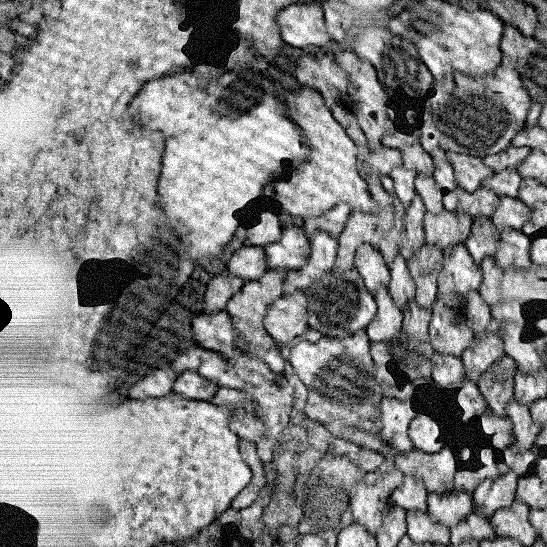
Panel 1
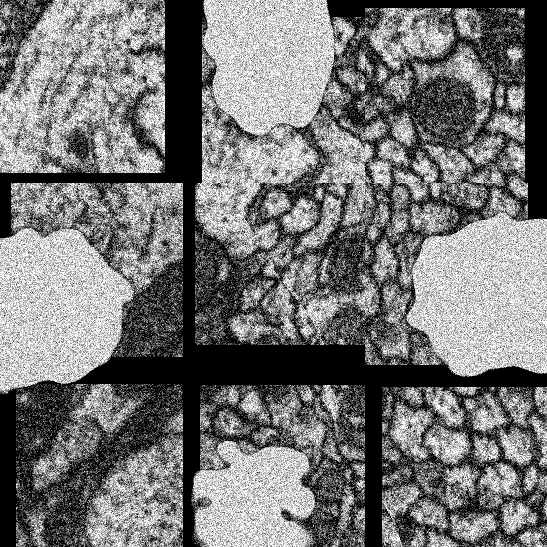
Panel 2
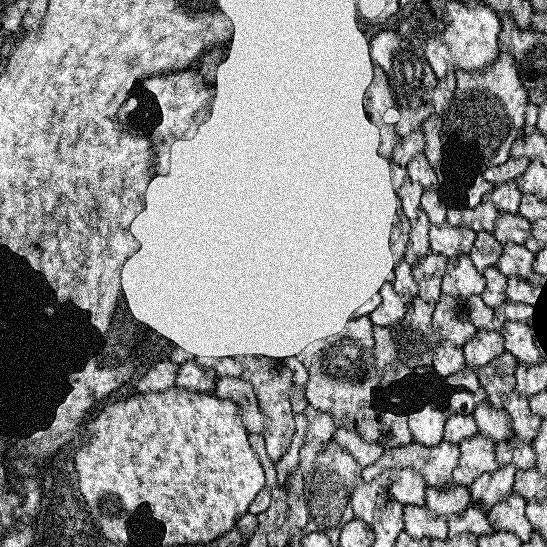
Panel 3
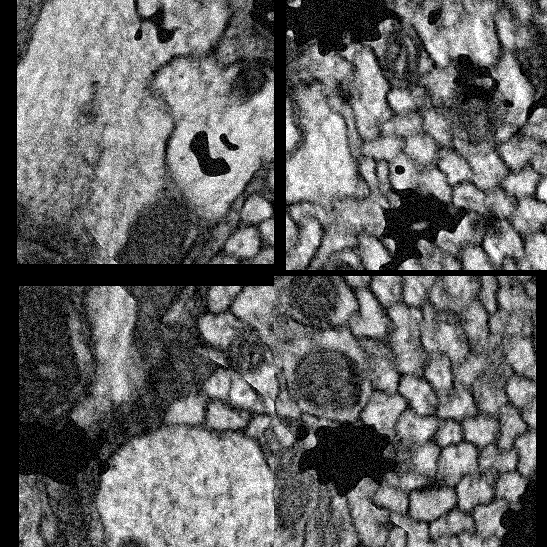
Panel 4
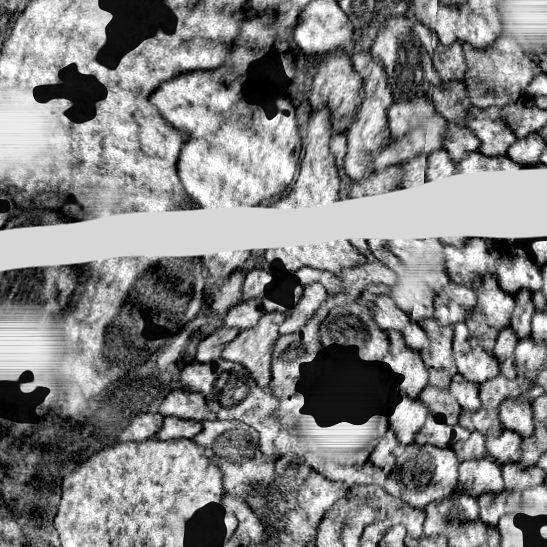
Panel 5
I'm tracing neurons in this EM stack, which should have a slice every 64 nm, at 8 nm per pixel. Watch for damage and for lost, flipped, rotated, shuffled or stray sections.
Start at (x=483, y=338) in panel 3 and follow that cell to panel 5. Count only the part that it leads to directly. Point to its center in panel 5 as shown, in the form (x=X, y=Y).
(x=493, y=393)

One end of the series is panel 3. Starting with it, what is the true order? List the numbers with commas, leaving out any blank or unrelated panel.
3, 1, 2, 4, 5

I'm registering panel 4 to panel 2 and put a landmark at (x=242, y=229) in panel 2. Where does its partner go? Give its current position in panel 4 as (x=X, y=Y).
(x=206, y=196)

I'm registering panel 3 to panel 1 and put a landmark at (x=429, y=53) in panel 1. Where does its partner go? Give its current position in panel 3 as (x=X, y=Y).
(x=433, y=53)

